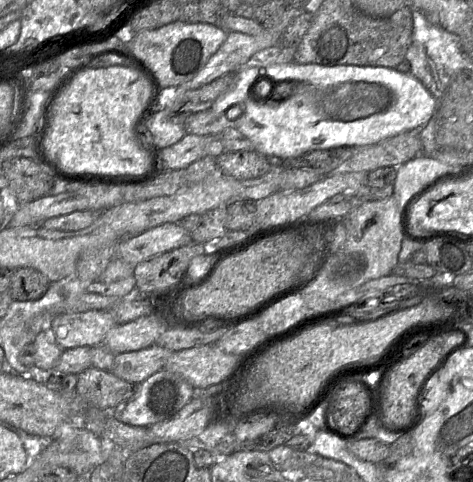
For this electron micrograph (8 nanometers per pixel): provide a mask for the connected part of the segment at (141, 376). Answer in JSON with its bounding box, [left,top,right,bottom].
[111,345,173,384]

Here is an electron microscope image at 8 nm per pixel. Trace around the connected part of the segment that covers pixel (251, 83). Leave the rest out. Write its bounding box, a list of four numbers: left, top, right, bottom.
[210,62,436,159]

